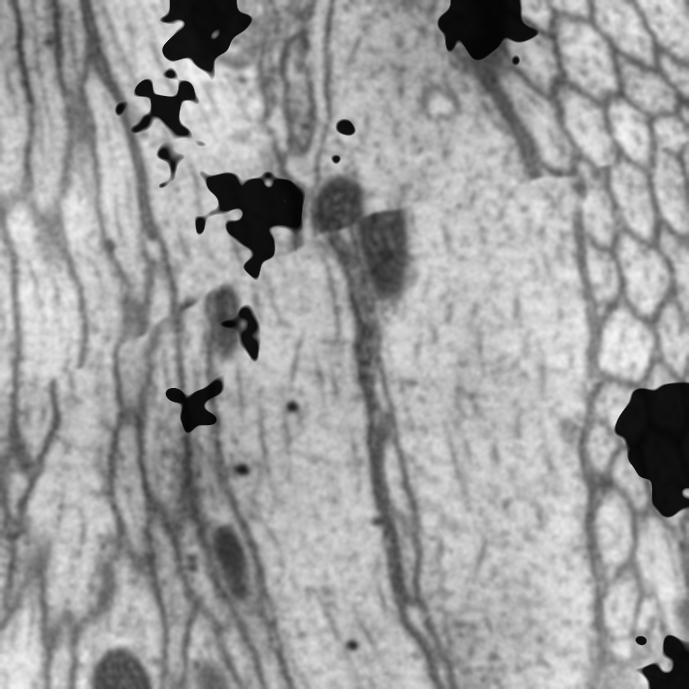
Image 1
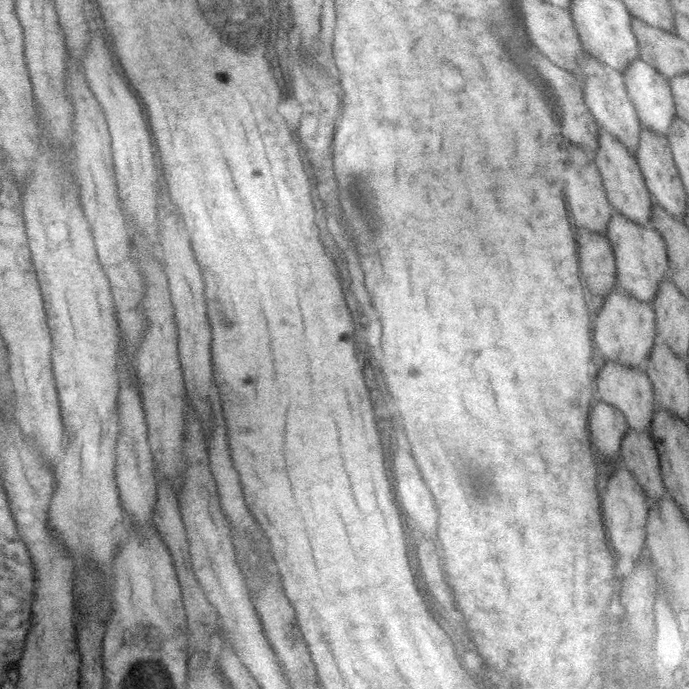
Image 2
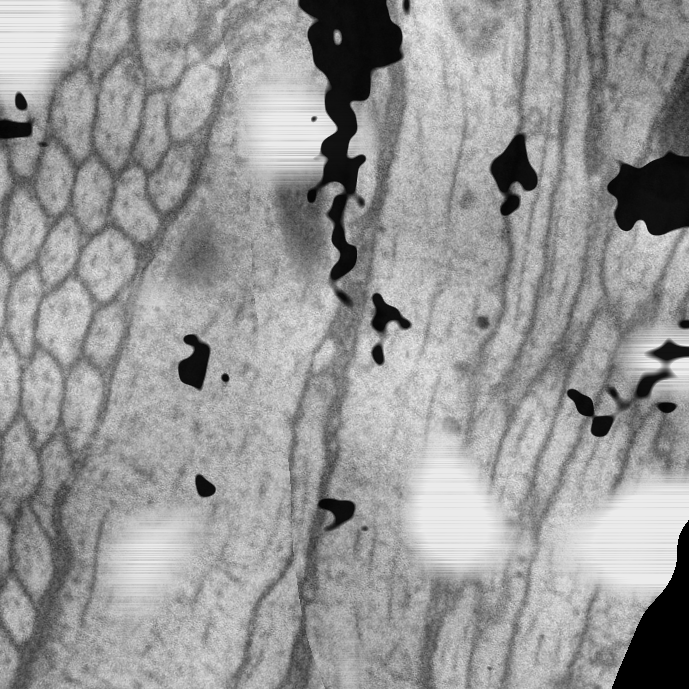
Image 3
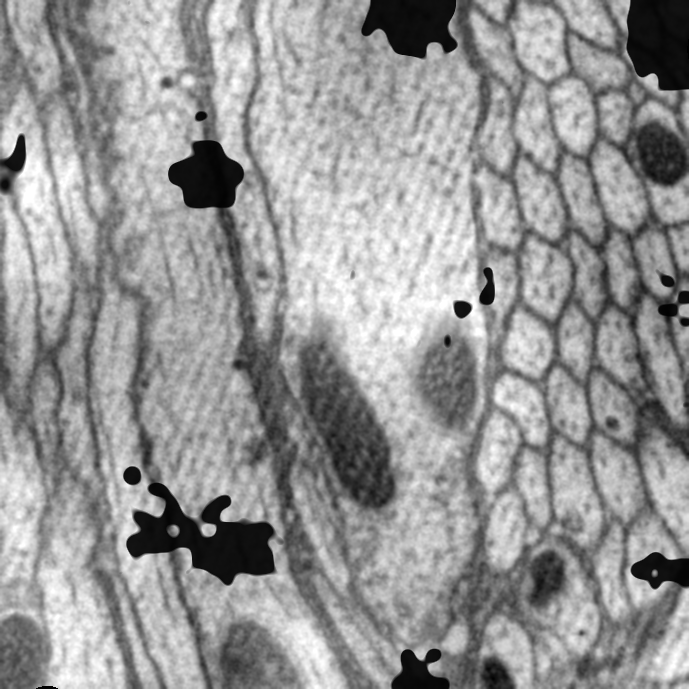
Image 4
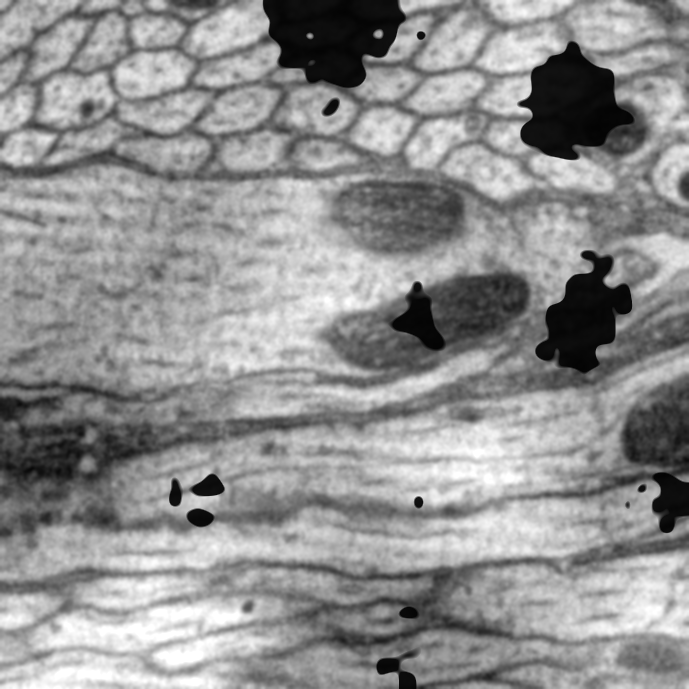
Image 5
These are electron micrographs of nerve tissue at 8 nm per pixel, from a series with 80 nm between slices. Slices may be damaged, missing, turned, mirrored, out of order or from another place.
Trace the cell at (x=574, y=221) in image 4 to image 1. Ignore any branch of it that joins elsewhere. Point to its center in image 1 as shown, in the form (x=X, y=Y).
(x=668, y=183)

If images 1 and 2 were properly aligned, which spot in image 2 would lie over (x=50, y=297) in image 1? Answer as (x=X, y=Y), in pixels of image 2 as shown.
(x=80, y=301)

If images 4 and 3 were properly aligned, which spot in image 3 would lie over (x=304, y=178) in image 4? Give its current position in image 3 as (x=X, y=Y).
(x=254, y=492)

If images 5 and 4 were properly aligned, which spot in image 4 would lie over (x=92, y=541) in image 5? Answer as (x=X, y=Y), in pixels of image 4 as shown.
(x=104, y=90)

